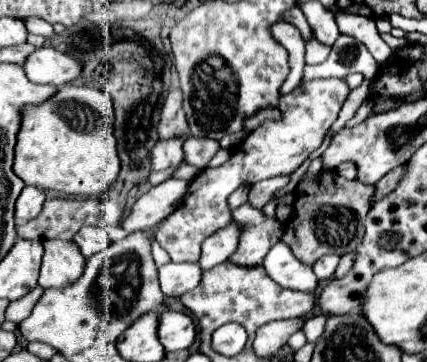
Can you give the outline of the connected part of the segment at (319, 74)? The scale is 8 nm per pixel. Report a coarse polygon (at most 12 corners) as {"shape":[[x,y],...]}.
{"shape":[[341,34],[323,64],[305,65],[301,84],[375,78],[375,58],[353,36]]}

